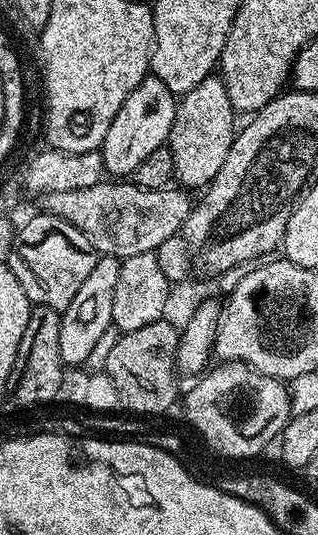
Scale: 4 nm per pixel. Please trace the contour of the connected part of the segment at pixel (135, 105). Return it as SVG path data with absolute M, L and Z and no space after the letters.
M152 73L139 81L135 89L131 89L127 101L119 105L119 113L115 113L115 121L111 121L111 129L107 129L107 137L99 148L106 172L110 176L132 176L139 169L139 165L143 165L143 161L147 161L147 157L155 153L155 149L168 144L178 102L178 96Z

